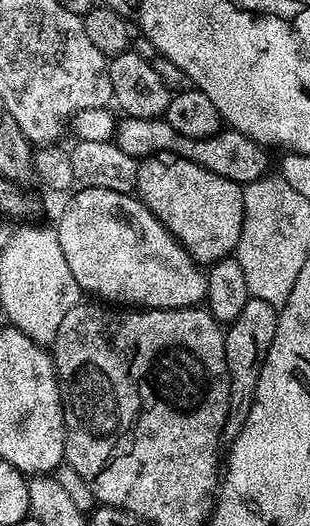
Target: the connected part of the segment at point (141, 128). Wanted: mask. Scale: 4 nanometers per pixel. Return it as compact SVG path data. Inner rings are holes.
M130 116L117 123L114 143L122 150L126 150L126 154L137 158L157 156L159 152L172 152L214 174L222 174L222 178L230 178L235 184L241 186L261 180L270 172L268 168L269 149L257 140L252 140L246 134L235 132L229 127L206 138L190 138L186 134L178 134L178 130L174 130L174 126L170 126L167 119Z

